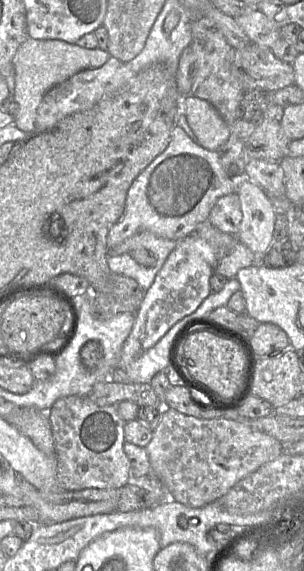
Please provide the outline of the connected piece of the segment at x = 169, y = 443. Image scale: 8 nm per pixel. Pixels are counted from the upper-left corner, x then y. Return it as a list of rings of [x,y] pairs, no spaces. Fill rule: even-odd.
[[[164,406],[161,420],[153,430],[146,451],[151,472],[161,482],[167,496],[186,506],[200,508],[218,500],[241,479],[280,456],[283,453],[283,444],[268,434],[234,420],[198,419]]]

